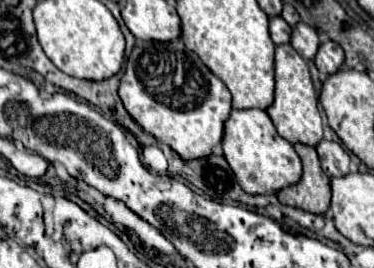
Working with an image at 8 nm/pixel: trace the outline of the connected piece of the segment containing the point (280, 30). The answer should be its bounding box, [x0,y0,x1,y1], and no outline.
[270,16,292,46]

